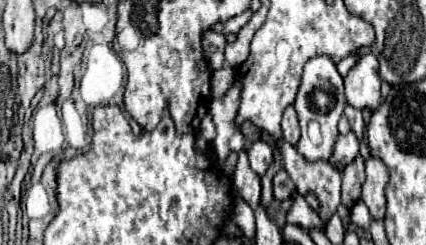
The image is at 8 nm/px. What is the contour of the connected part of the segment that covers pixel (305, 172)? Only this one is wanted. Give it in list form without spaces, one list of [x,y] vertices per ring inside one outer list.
[[[281,142],[283,168],[291,176],[301,196],[313,194],[319,200],[319,216],[323,226],[331,220],[341,204],[341,174],[327,162],[309,162],[293,146]]]

